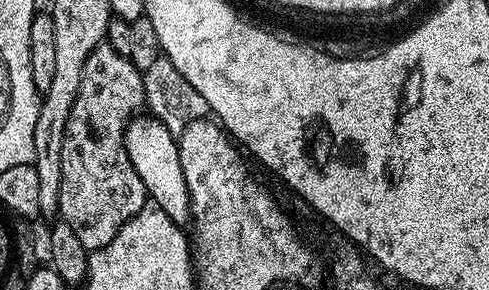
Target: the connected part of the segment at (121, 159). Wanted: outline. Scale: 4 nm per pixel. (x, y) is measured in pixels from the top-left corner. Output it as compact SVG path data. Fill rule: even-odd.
M99 44L83 67L83 83L63 135L63 183L59 217L75 231L86 251L102 249L119 235L123 223L146 208L143 179L135 171L125 146L125 129L146 104L142 70L119 55L115 47Z

